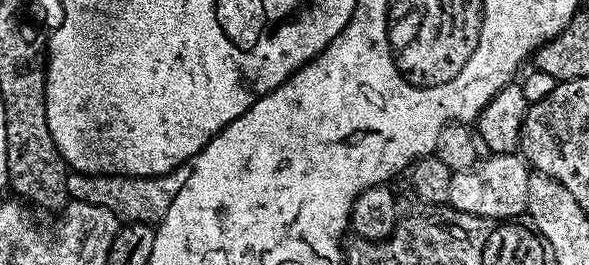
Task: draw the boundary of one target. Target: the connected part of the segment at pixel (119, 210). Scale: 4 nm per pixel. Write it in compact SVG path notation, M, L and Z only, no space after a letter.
M175 168L173 172L161 176L95 176L74 171L68 174L68 194L72 200L86 202L90 206L102 206L110 210L117 220L129 224L159 225L166 210L170 210L185 186L184 168Z

